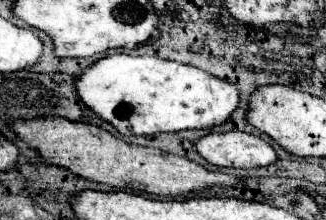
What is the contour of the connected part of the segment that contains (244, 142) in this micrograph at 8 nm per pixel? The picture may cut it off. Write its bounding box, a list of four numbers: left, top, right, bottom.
[195,132,277,168]

